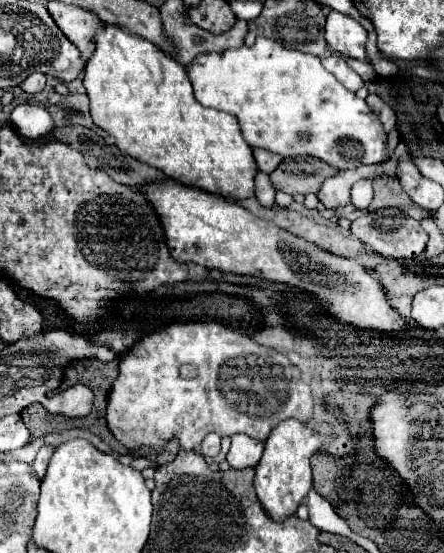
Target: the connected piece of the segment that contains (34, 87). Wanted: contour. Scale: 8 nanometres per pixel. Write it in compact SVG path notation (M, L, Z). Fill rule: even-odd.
M31 73L23 83L21 83L21 89L23 91L27 91L27 93L39 93L39 91L43 91L43 87L45 87L45 75L43 73Z

